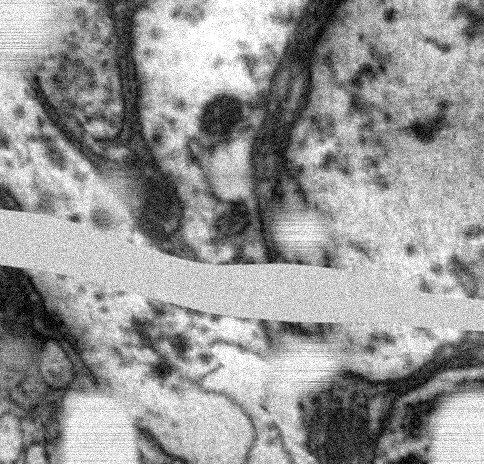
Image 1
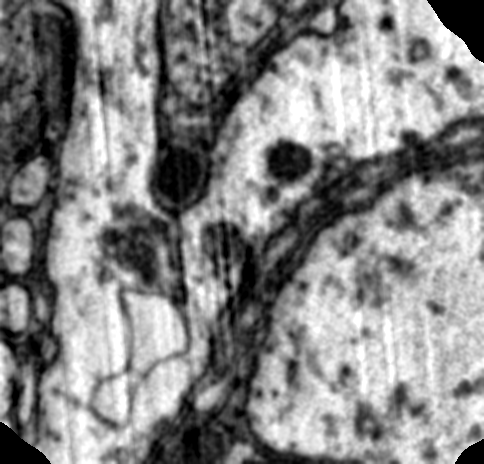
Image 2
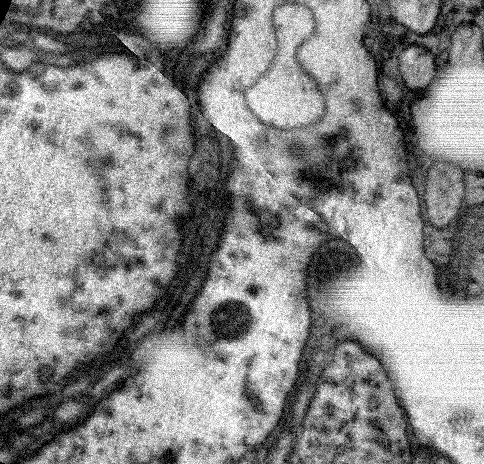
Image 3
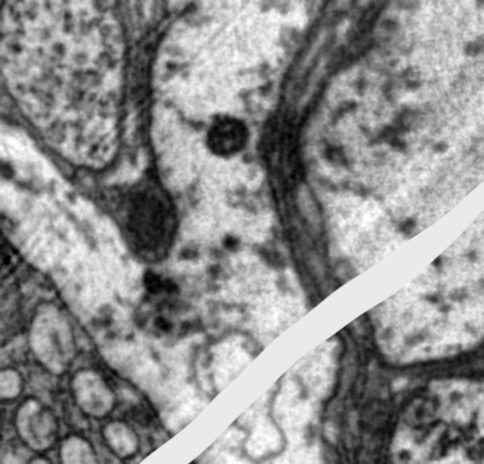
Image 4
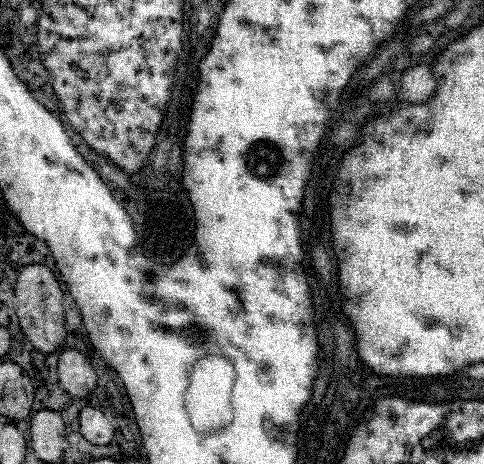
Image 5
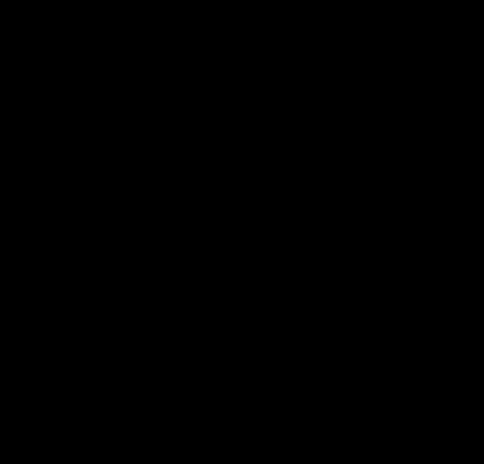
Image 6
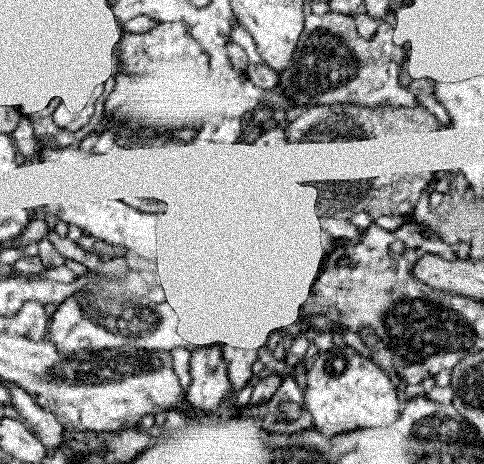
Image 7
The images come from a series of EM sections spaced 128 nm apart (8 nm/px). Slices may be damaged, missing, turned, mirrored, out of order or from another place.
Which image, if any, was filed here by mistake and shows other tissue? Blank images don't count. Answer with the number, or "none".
7

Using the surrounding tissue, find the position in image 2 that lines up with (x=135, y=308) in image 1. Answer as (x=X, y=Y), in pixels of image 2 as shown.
(x=130, y=190)

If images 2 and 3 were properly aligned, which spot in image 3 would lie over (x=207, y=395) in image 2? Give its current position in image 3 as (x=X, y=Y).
(x=206, y=54)

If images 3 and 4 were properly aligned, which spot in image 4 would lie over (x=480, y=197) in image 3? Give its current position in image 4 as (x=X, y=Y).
(x=14, y=345)

